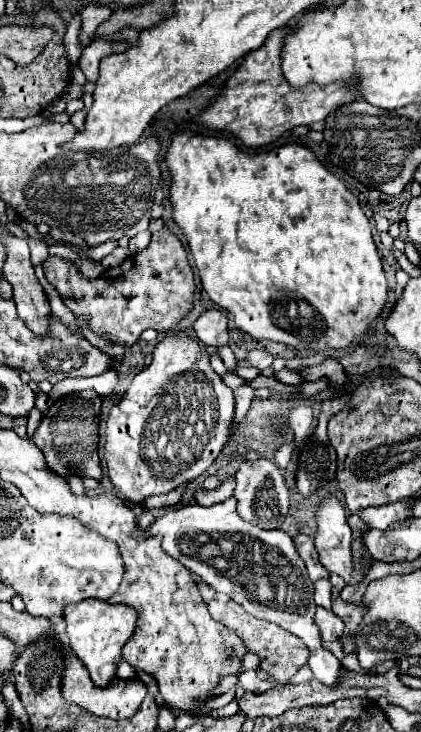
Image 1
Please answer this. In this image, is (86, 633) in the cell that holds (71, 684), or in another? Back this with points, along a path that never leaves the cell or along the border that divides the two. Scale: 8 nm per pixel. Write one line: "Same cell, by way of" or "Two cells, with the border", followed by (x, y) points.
Two cells, with the border (68, 645), (80, 658), (80, 661), (84, 663), (86, 669), (88, 669), (94, 685), (106, 686), (115, 677)

